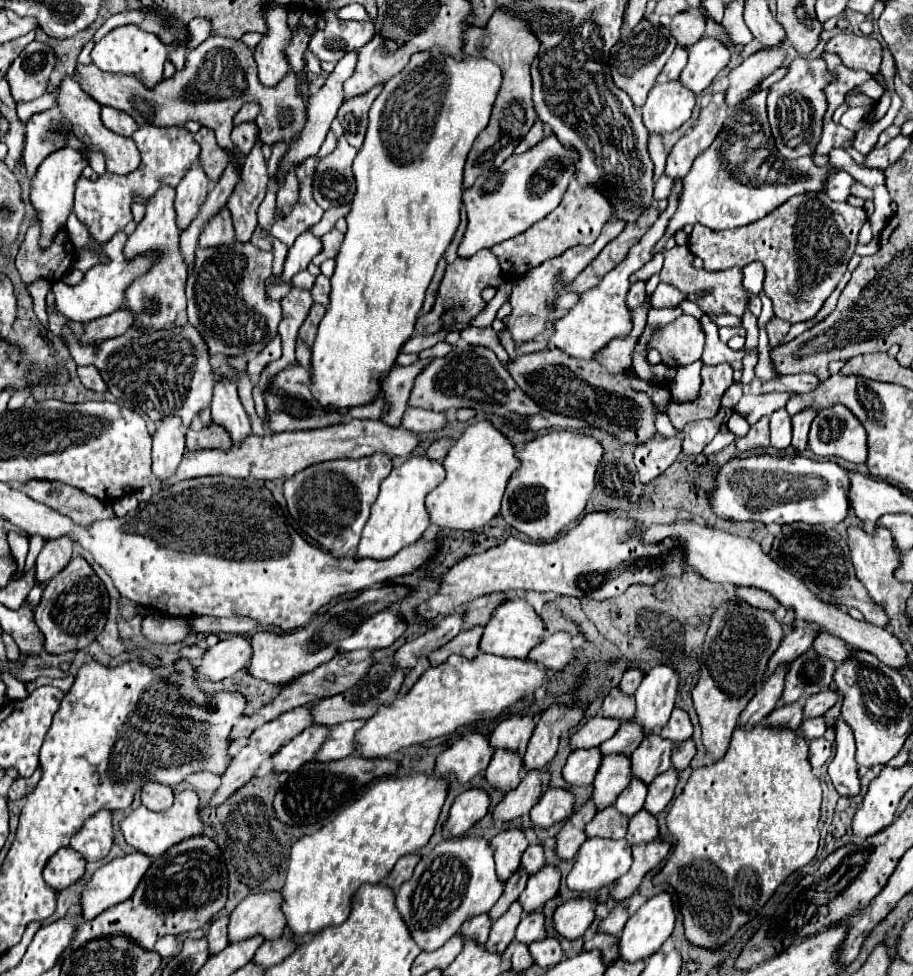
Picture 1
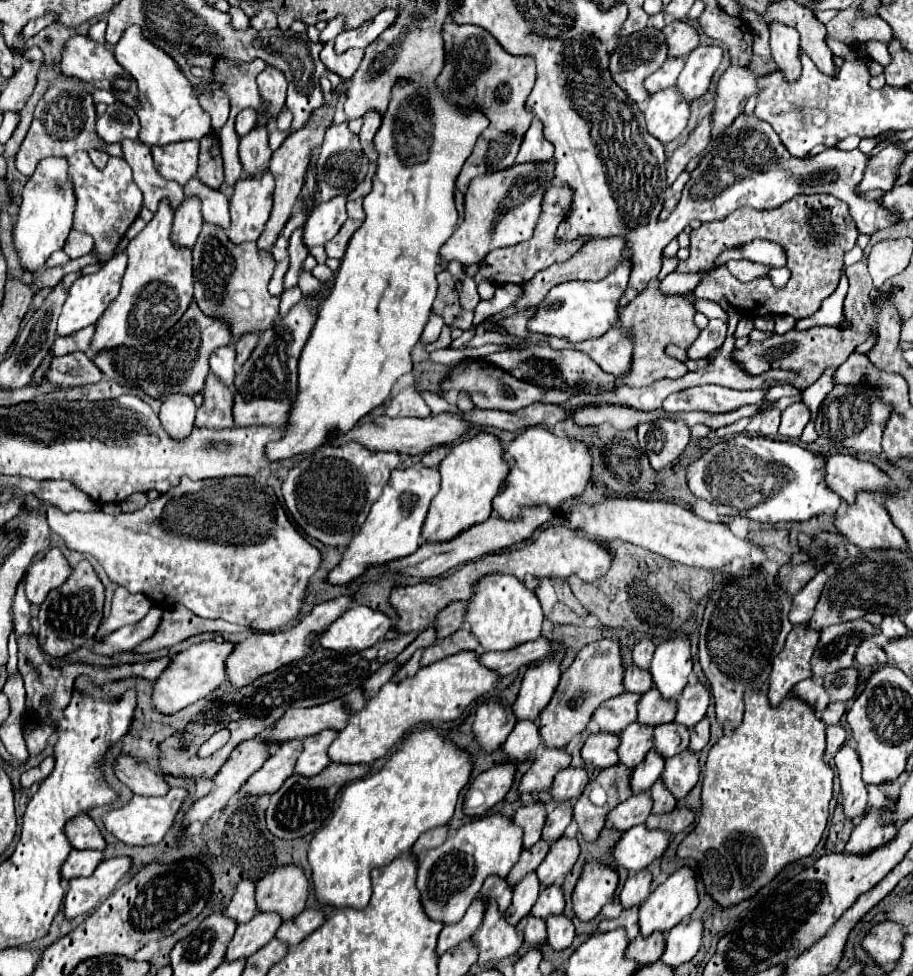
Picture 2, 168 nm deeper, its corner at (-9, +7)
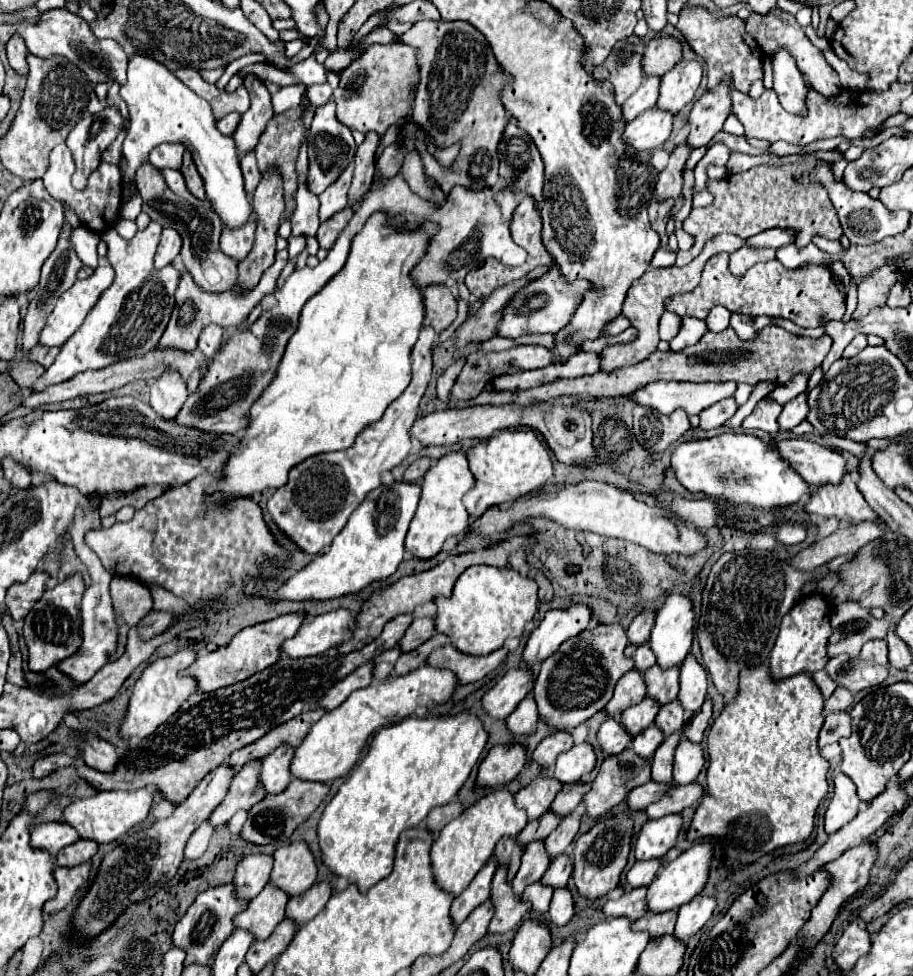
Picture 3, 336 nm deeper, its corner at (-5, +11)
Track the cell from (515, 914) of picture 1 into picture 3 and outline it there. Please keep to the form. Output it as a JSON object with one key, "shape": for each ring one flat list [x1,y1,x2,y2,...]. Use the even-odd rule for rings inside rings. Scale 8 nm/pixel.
{"shape":[[531,842,531,846,523,850,519,872,511,880,513,892,521,896,529,884,535,884,541,880,547,868,549,868,549,858,547,858,547,852,543,850,543,842]]}

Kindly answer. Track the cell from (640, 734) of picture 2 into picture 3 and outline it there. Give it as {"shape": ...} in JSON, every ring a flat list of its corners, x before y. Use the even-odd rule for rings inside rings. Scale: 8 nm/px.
{"shape":[[643,698,643,702,631,706,631,710,625,710,621,716,621,726,623,730,635,738,637,734,641,734,647,726,653,724,655,716,659,712,659,704,655,704,651,698]]}

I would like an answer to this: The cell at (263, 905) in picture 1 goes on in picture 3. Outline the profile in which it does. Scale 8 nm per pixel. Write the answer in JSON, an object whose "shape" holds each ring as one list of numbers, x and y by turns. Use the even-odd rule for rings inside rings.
{"shape":[[293,842,285,848,275,850,273,870,269,878,269,884,273,888,279,888,289,898,295,898,303,894,303,890,313,886,315,876,317,876,315,858,305,842]]}

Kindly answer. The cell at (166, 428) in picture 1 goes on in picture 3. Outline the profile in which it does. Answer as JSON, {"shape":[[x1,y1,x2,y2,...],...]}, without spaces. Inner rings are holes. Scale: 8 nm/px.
{"shape":[[167,372,161,378,157,378,155,384,151,386,151,408,159,416,173,420,183,408,187,396,189,392,183,378,177,372,171,372,171,374]]}

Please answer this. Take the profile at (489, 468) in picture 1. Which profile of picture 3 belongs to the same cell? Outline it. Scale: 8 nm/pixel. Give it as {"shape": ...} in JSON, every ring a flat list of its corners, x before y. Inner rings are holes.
{"shape":[[449,452,441,456,425,474,423,486,421,486,421,500,419,508,415,512,415,518,411,520,409,532,407,532,407,550,411,550,419,558,433,558,439,554,443,542,451,536,463,534,469,526,469,512,465,510,463,496,475,488,475,476,469,470,467,452]]}

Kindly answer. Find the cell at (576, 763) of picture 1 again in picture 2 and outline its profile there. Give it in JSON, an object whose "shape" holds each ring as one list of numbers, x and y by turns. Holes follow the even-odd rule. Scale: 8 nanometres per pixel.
{"shape":[[591,734,581,750,581,756,585,762,591,762,597,768,609,768,619,762,617,756,619,736,617,734]]}

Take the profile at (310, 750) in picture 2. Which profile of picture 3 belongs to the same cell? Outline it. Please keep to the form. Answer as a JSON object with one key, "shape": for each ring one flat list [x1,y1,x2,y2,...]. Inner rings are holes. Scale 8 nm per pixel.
{"shape":[[281,744,275,748,265,760,263,760,263,772,261,772,261,782,267,790,267,794,277,794,283,788,289,786,293,780,291,774,291,760,295,754,295,746]]}

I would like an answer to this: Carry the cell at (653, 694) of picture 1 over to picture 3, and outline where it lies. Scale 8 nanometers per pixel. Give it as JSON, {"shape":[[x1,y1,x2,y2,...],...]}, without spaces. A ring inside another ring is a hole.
{"shape":[[683,594,667,596,663,608,657,612,651,630,649,646,663,670,681,668,693,642,695,614,691,600]]}

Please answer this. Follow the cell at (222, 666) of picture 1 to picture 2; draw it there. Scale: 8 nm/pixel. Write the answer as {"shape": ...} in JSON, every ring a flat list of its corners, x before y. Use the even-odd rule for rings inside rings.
{"shape":[[207,640,207,642,193,644,187,650,173,656,171,664,163,670,163,674,153,684,153,694,151,694,153,708,165,716,177,714,185,706,201,700,201,698,209,696,213,690,221,688,227,680,227,674,223,668,225,668,225,658,231,654,231,650,233,650,233,644,229,644,229,642,217,644,215,640]]}

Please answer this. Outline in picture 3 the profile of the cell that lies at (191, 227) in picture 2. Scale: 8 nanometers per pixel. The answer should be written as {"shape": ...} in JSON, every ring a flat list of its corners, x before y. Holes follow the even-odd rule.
{"shape":[[165,228,163,234,161,234,157,254,155,254,155,268,157,270,165,268,167,264,171,264,177,258,179,252,181,252,181,236,179,236,179,232,175,228]]}

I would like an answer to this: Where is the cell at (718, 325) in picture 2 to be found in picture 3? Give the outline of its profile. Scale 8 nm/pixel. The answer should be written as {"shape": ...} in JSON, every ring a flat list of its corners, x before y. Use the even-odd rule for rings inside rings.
{"shape":[[683,316,679,334,669,342,669,344,671,344,671,350,683,350,683,348,687,348,687,346,693,346,693,344,697,344,707,332,709,332,709,328,707,328,705,320]]}

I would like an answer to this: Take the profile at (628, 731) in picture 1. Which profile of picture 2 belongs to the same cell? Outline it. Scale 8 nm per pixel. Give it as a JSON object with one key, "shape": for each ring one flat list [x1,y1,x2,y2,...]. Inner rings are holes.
{"shape":[[653,686,651,690,647,690,647,694,641,696,639,722,647,724,647,726,673,722,675,706,677,706,677,700,675,702,667,702,665,698,659,698,659,690,655,690,655,686]]}

